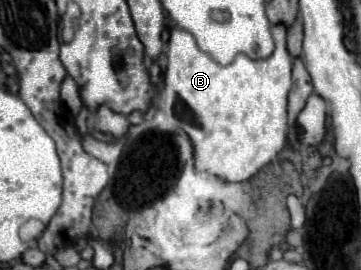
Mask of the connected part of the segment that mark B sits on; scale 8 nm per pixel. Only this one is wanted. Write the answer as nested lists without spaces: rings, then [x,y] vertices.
[[[274,25],[272,35],[276,41],[276,49],[268,59],[250,59],[246,55],[238,55],[230,65],[220,65],[198,49],[194,37],[188,31],[178,27],[170,31],[166,53],[168,67],[164,73],[164,97],[166,91],[172,91],[174,97],[192,111],[192,123],[182,123],[182,131],[192,141],[196,171],[214,175],[228,183],[242,183],[254,177],[262,167],[272,163],[284,149],[288,129],[286,105],[292,87],[292,57],[286,49],[286,27]]]

